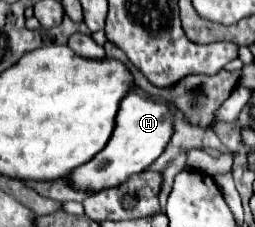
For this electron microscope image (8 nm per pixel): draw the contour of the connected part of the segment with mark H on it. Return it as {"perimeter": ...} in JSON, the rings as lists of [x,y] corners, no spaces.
{"perimeter":[[[128,94],[120,104],[114,134],[110,136],[104,150],[70,174],[74,186],[78,186],[78,190],[104,190],[122,184],[130,174],[144,172],[164,152],[172,134],[174,114],[168,104],[144,98],[140,94]]]}

